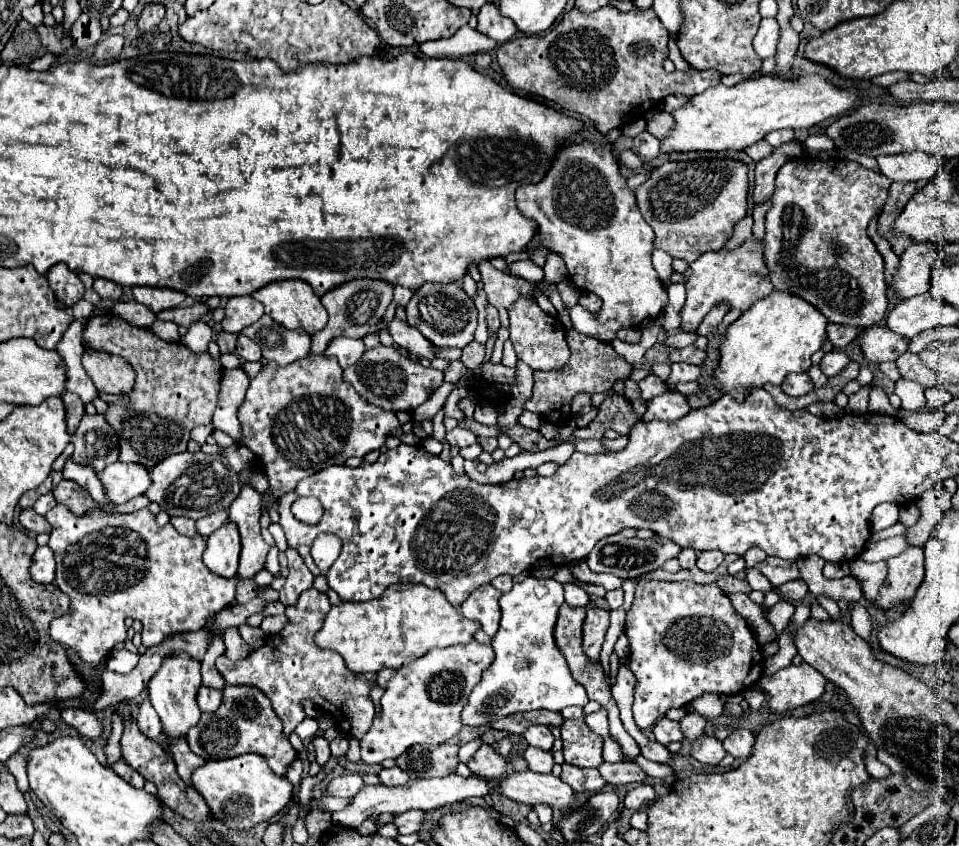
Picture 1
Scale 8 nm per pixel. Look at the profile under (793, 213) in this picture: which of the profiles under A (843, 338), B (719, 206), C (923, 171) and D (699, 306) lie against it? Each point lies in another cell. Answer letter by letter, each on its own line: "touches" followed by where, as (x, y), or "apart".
A: touches (845, 324)
B: apart
C: touches (884, 176)
D: touches (764, 267)

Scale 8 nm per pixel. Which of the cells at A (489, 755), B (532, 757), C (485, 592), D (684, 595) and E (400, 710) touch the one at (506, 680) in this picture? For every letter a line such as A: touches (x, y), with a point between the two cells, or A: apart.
A: apart
B: apart
C: touches (500, 616)
D: apart
E: touches (476, 684)

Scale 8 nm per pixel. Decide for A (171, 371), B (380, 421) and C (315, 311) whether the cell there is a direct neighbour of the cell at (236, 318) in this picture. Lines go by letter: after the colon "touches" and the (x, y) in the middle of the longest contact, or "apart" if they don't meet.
A: apart
B: apart
C: touches (259, 302)

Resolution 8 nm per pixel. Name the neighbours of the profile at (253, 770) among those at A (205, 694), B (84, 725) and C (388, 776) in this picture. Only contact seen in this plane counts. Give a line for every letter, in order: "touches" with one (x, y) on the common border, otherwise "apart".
A: apart
B: apart
C: apart

